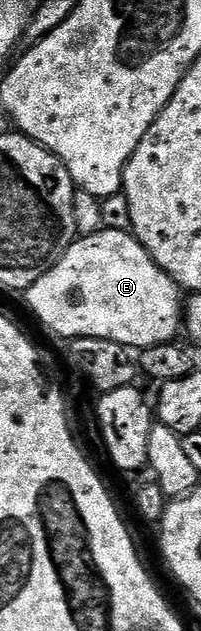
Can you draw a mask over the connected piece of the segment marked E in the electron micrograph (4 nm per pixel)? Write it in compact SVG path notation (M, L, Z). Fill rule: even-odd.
M106 229L93 233L92 235L84 235L76 238L75 242L71 244L70 249L61 257L61 261L57 261L57 265L53 265L53 269L49 269L49 273L42 275L25 292L25 298L27 298L28 305L31 306L32 313L53 334L60 335L63 341L80 339L81 337L101 337L109 341L117 341L129 349L142 349L152 347L158 343L170 343L176 338L175 334L181 331L181 299L179 303L179 295L181 296L180 287L155 264L153 257L149 257L147 250L135 240L135 236L130 231L108 231Z

